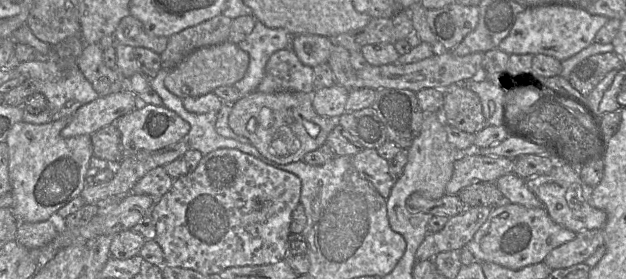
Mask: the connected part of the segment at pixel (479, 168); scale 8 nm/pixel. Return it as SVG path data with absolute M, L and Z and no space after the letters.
M475 151L461 153L454 162L446 194L457 195L462 188L476 182L495 182L501 176L513 173L513 169L511 158L485 156Z

